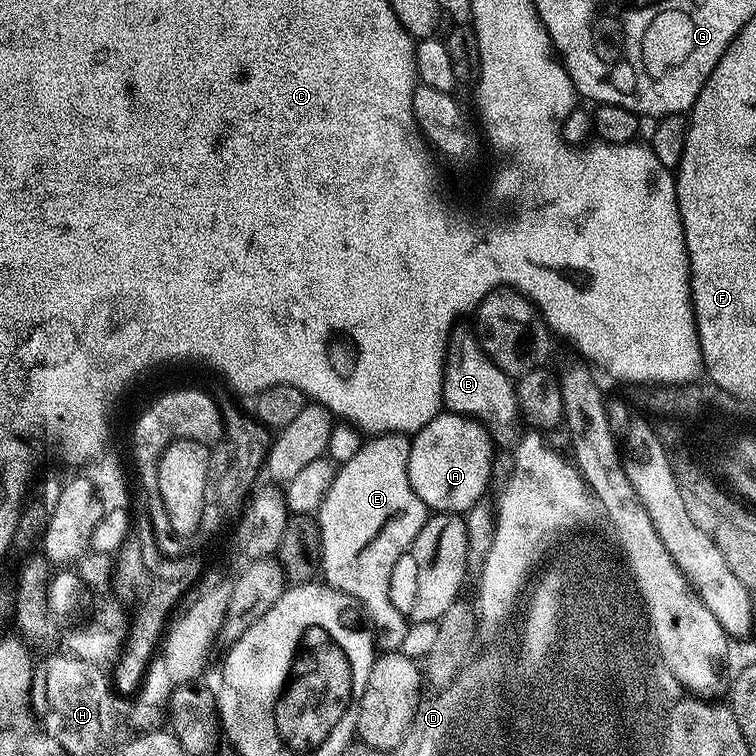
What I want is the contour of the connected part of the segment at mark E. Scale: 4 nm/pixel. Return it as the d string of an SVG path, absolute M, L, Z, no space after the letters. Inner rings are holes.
M376 434L365 439L364 444L350 458L350 462L339 465L336 477L322 502L318 513L320 525L320 568L323 579L332 588L350 594L361 609L380 627L378 648L381 653L399 649L402 638L406 638L409 621L390 602L390 574L398 558L418 538L418 530L430 515L430 510L414 494L408 477L408 459L410 458L411 439L404 434Z

